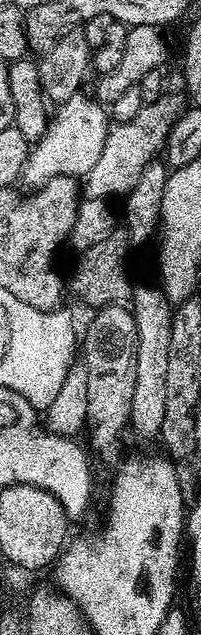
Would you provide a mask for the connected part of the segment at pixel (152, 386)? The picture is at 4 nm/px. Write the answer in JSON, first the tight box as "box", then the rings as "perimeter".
{"box":[129,283,172,441],"perimeter":[[[138,283],[130,298],[137,327],[136,393],[132,395],[129,432],[140,441],[155,441],[161,436],[165,408],[165,377],[168,371],[168,346],[171,341],[172,305],[161,286]]]}

